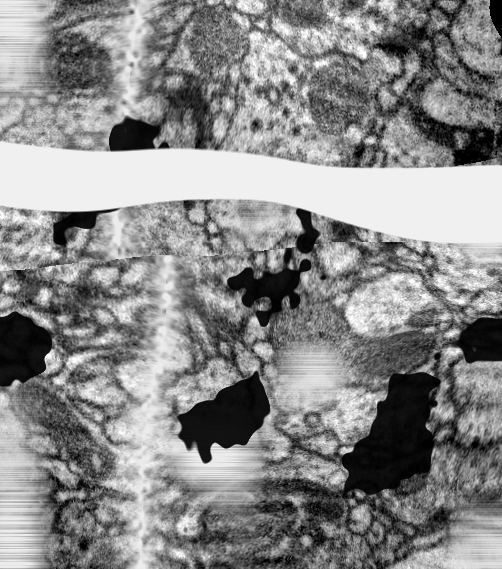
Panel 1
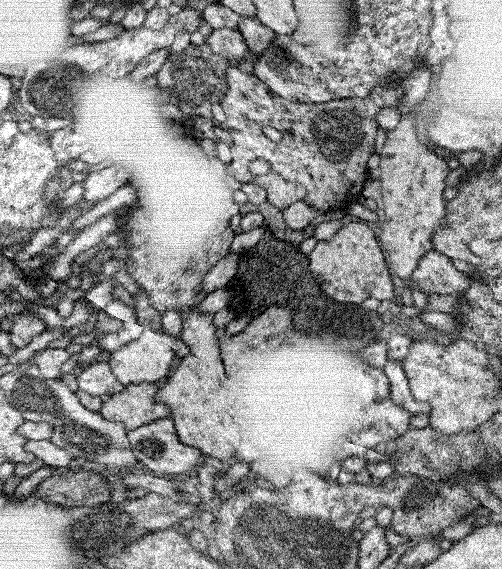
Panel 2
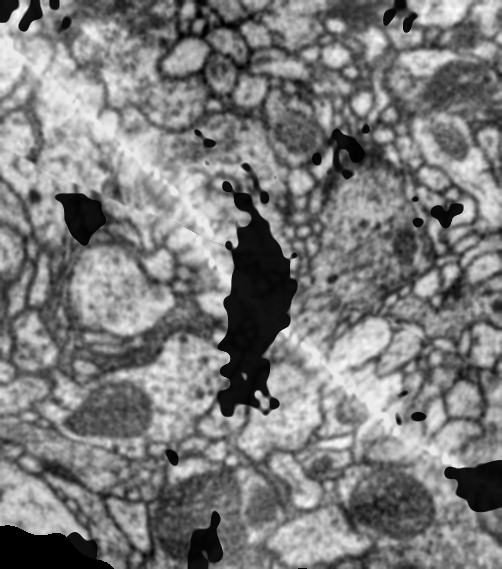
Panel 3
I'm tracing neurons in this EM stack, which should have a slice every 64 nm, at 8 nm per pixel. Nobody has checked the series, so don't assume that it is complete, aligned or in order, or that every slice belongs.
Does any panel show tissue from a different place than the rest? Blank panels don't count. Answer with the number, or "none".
none

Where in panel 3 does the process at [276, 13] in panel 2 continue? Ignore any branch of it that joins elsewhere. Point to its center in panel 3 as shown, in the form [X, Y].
[188, 57]

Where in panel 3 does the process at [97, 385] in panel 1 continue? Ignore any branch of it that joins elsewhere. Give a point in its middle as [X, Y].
[405, 346]

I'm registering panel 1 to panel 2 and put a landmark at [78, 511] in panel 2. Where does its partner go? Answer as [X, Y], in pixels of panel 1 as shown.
[91, 542]

